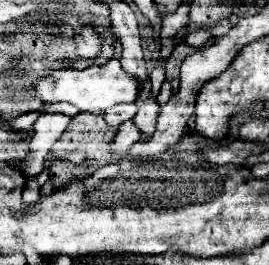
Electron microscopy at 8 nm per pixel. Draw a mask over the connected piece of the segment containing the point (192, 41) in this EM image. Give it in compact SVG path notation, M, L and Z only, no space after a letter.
M198 29L197 31L190 33L190 35L186 38L186 43L199 49L211 38L214 38L214 36L211 35L208 31Z

